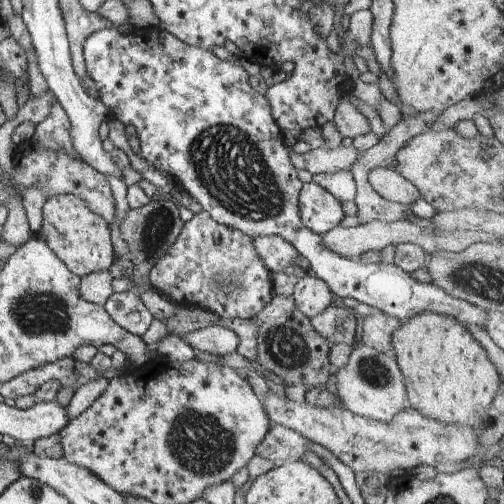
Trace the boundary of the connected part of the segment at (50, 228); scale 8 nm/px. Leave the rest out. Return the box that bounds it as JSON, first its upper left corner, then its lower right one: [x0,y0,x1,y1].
[35,194,115,277]

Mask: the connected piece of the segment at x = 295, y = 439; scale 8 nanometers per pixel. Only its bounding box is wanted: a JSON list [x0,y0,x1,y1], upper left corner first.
[255,425,309,465]

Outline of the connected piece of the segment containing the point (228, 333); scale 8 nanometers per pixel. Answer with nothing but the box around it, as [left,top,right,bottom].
[184,325,239,355]

